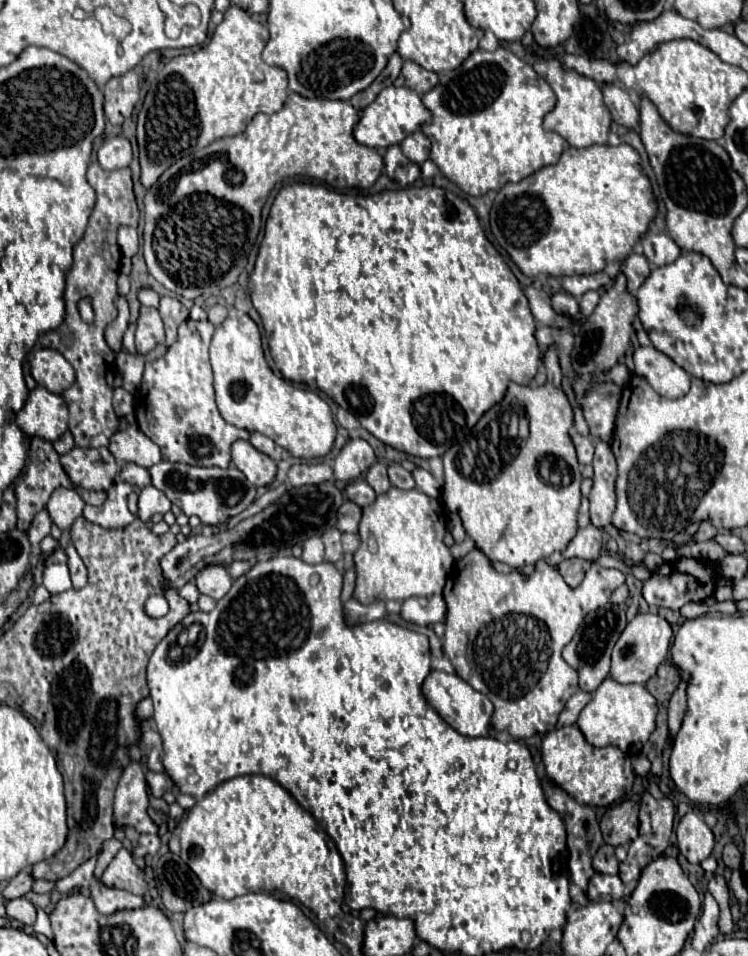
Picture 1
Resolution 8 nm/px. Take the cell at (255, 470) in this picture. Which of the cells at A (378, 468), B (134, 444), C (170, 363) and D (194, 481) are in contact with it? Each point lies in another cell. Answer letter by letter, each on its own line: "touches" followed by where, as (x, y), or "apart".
A: apart
B: apart
C: touches (232, 444)
D: touches (245, 476)

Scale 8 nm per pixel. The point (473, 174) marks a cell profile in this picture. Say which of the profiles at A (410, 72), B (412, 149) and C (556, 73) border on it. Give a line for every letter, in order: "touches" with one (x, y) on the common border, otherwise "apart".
A: touches (434, 86)
B: touches (429, 140)
C: touches (552, 108)

